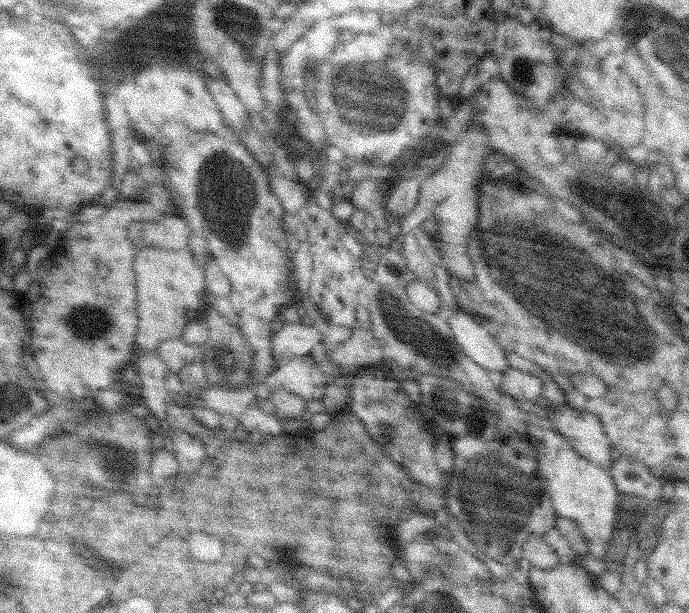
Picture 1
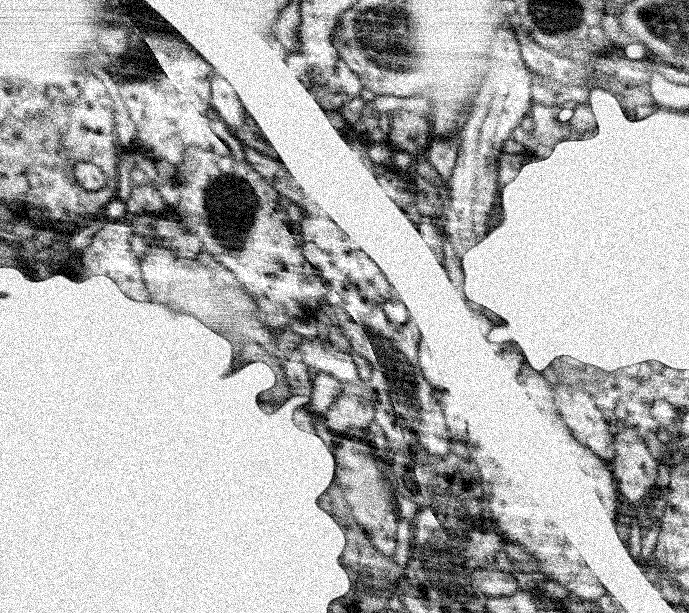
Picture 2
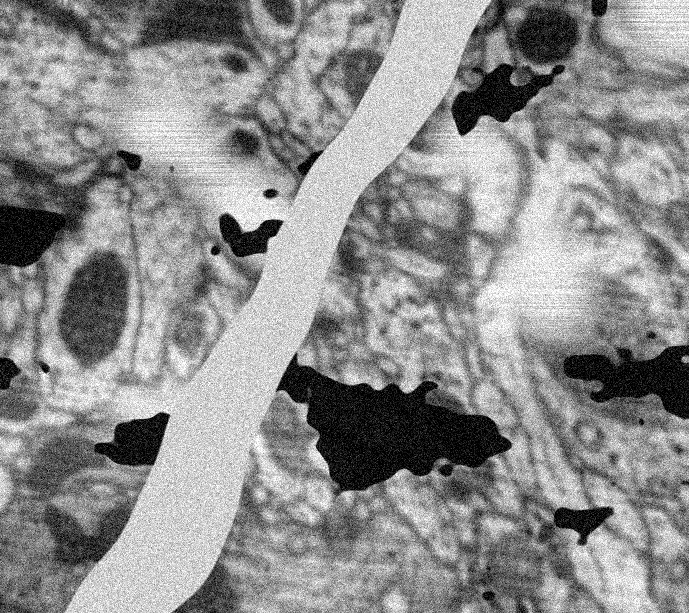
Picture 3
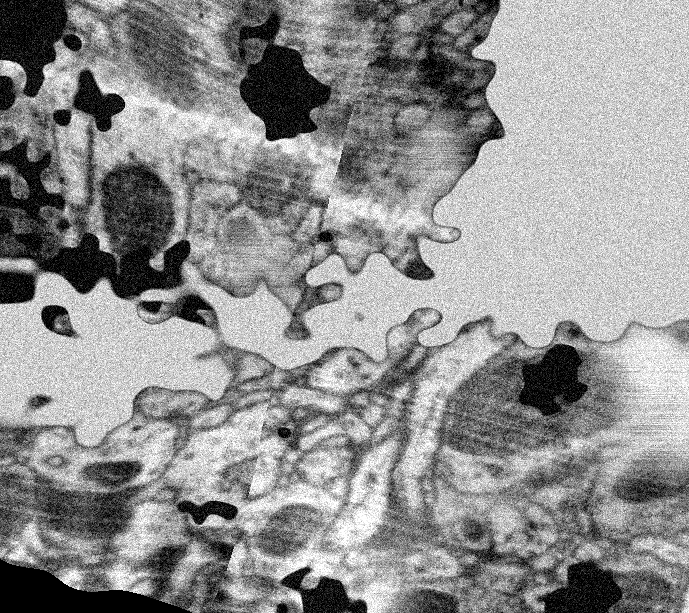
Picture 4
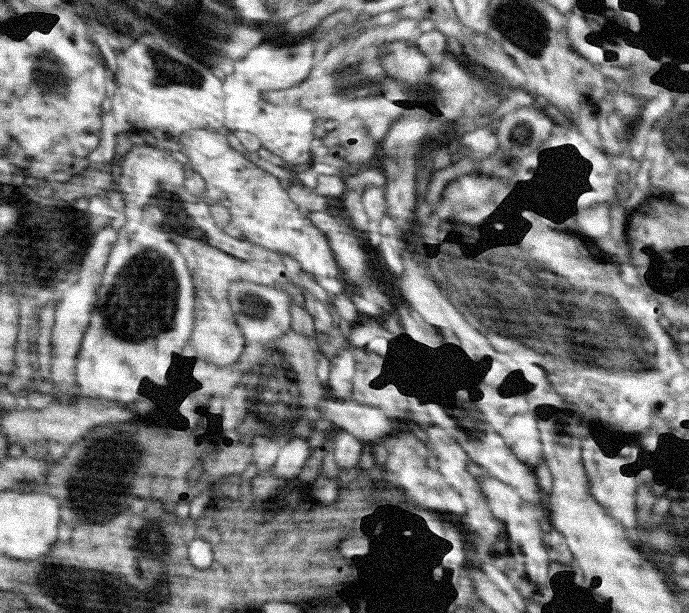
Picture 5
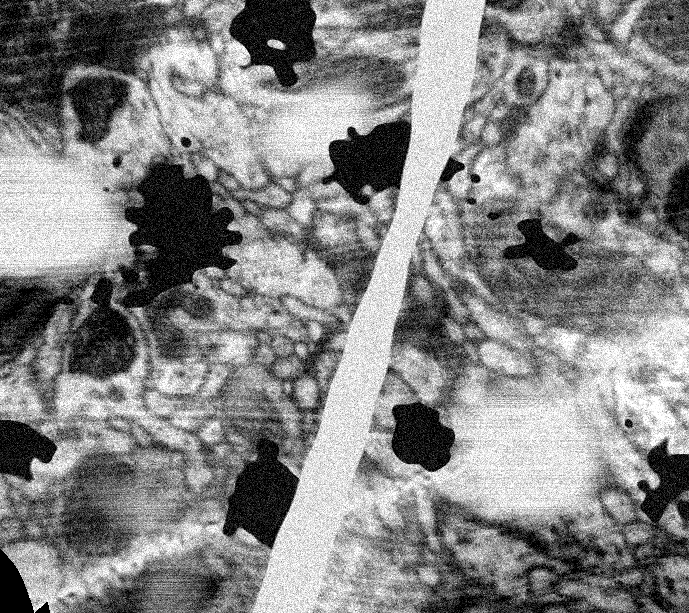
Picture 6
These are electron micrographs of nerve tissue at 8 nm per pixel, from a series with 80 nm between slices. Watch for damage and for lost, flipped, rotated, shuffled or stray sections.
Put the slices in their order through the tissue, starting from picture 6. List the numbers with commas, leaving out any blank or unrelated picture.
6, 5, 4, 3, 2, 1

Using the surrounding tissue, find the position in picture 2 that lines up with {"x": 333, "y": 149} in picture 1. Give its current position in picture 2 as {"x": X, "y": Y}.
{"x": 362, "y": 92}

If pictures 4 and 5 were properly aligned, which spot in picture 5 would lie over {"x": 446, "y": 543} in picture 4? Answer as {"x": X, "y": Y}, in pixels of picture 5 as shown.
{"x": 508, "y": 106}

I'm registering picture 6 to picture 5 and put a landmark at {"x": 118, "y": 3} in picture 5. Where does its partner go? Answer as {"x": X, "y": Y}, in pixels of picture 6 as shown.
{"x": 27, "y": 68}

